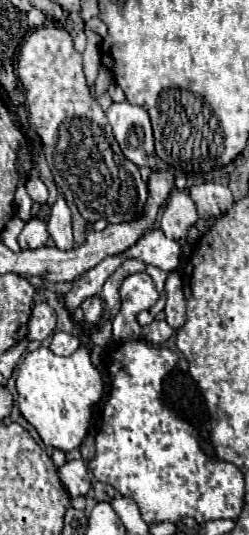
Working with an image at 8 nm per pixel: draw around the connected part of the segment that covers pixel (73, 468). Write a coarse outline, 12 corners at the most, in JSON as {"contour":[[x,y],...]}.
{"contour":[[67,461],[59,479],[71,497],[89,491],[85,461]]}

